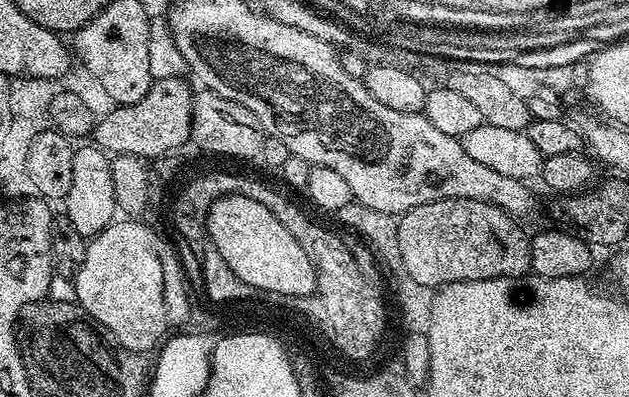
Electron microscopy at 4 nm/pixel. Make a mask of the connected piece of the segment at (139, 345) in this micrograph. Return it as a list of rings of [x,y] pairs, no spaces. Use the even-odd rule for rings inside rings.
[[[116,219],[110,225],[105,226],[96,237],[90,238],[85,251],[85,263],[81,263],[78,273],[75,274],[73,280],[76,287],[76,302],[87,312],[93,319],[97,319],[97,323],[101,323],[105,328],[117,338],[122,345],[129,347],[129,351],[134,353],[150,354],[156,348],[155,337],[159,337],[159,333],[163,333],[166,325],[175,325],[175,321],[179,321],[179,317],[183,317],[183,285],[179,285],[179,269],[175,269],[175,260],[179,254],[176,246],[166,241],[159,233],[154,233],[147,225],[142,225],[139,219]]]

